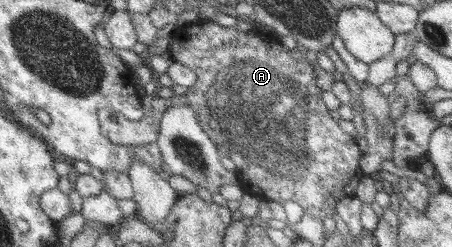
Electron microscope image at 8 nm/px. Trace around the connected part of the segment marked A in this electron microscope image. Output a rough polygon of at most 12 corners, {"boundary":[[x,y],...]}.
{"boundary":[[193,23],[199,75],[106,137],[156,144],[165,111],[203,115],[246,193],[322,221],[365,157],[278,38]]}

